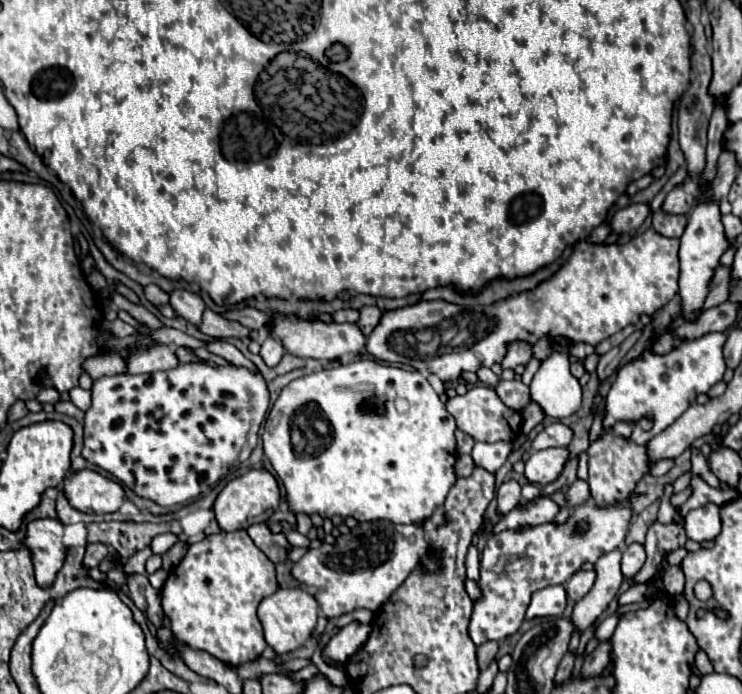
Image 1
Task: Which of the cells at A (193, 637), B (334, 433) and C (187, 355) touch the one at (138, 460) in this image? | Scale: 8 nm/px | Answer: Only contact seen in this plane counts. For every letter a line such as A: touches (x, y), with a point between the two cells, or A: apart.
A: apart
B: touches (264, 420)
C: touches (190, 363)

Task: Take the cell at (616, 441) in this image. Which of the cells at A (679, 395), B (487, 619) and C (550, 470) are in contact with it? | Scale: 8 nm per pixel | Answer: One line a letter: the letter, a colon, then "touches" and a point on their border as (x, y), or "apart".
A: touches (629, 434)
B: touches (602, 506)
C: apart

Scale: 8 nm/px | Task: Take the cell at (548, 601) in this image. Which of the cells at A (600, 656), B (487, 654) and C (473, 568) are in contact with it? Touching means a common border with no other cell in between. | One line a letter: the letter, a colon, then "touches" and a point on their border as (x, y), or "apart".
A: apart
B: apart
C: apart

